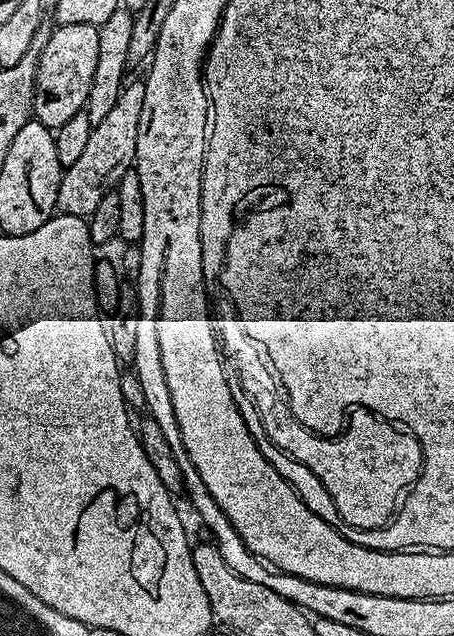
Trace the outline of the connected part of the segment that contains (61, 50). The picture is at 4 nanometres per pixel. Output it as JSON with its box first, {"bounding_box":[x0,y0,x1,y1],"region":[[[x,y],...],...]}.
{"bounding_box":[33,25,100,129],"region":[[[58,25],[54,27],[36,69],[33,118],[45,127],[57,129],[81,112],[88,101],[88,89],[96,73],[96,56],[100,53],[98,28],[92,25]]]}

